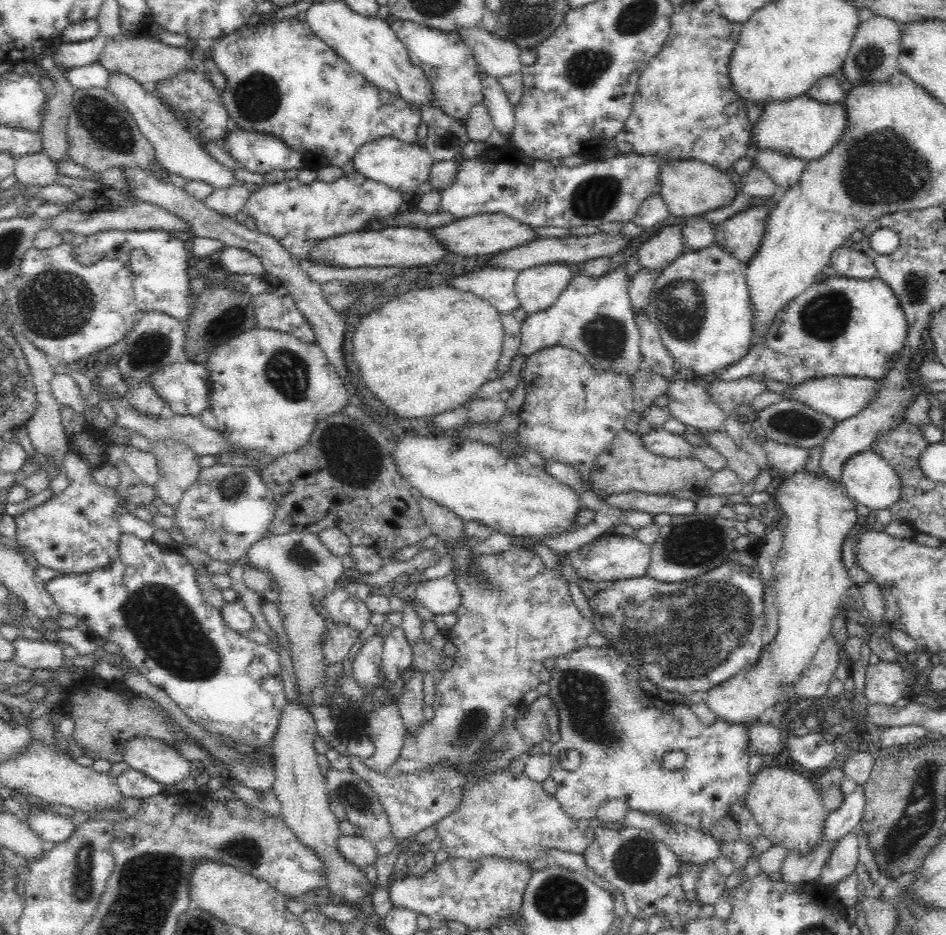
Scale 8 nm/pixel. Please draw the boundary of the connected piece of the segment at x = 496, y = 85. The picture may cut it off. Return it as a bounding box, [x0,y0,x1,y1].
[481,75,515,142]

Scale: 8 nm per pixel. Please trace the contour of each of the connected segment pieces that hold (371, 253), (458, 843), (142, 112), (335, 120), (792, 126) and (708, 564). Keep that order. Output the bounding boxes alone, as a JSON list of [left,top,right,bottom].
[[311,226,448,269],[434,768,588,861],[107,73,238,189],[208,15,423,172],[750,94,847,161],[646,514,749,582]]

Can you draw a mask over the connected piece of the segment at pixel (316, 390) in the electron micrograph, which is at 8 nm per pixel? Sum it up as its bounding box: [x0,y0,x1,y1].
[202,327,350,458]

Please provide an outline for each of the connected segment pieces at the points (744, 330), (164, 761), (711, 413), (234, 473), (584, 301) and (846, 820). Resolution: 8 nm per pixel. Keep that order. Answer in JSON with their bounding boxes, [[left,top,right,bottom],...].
[[645,245,755,376],[123,738,190,785],[666,381,725,431],[173,463,274,564],[519,265,644,380],[808,785,866,853]]

